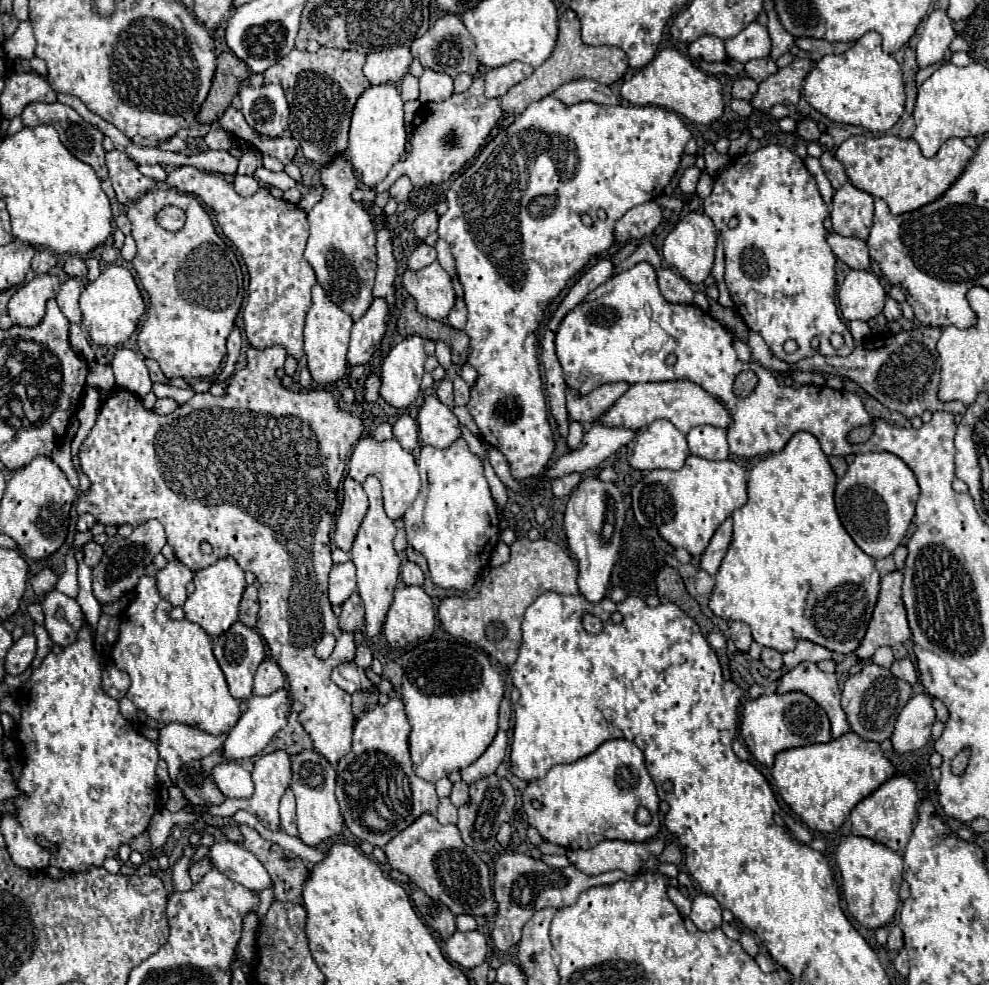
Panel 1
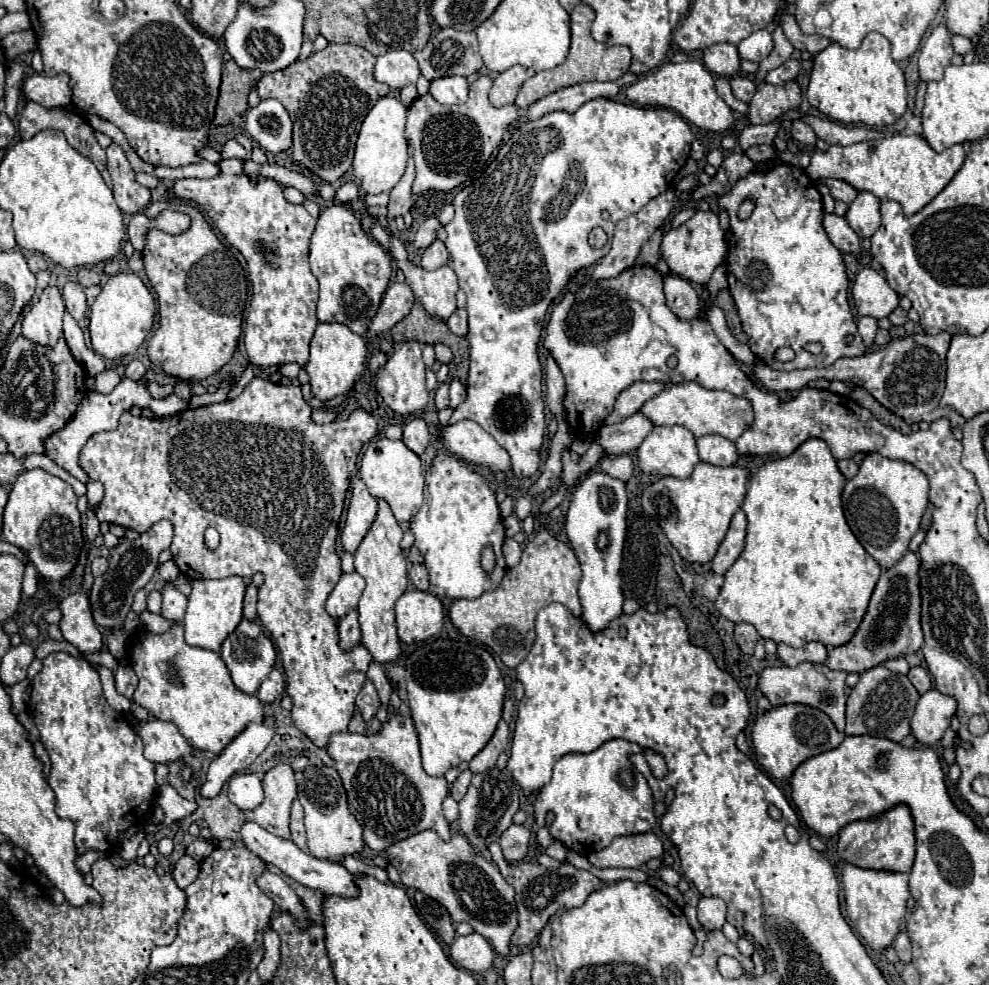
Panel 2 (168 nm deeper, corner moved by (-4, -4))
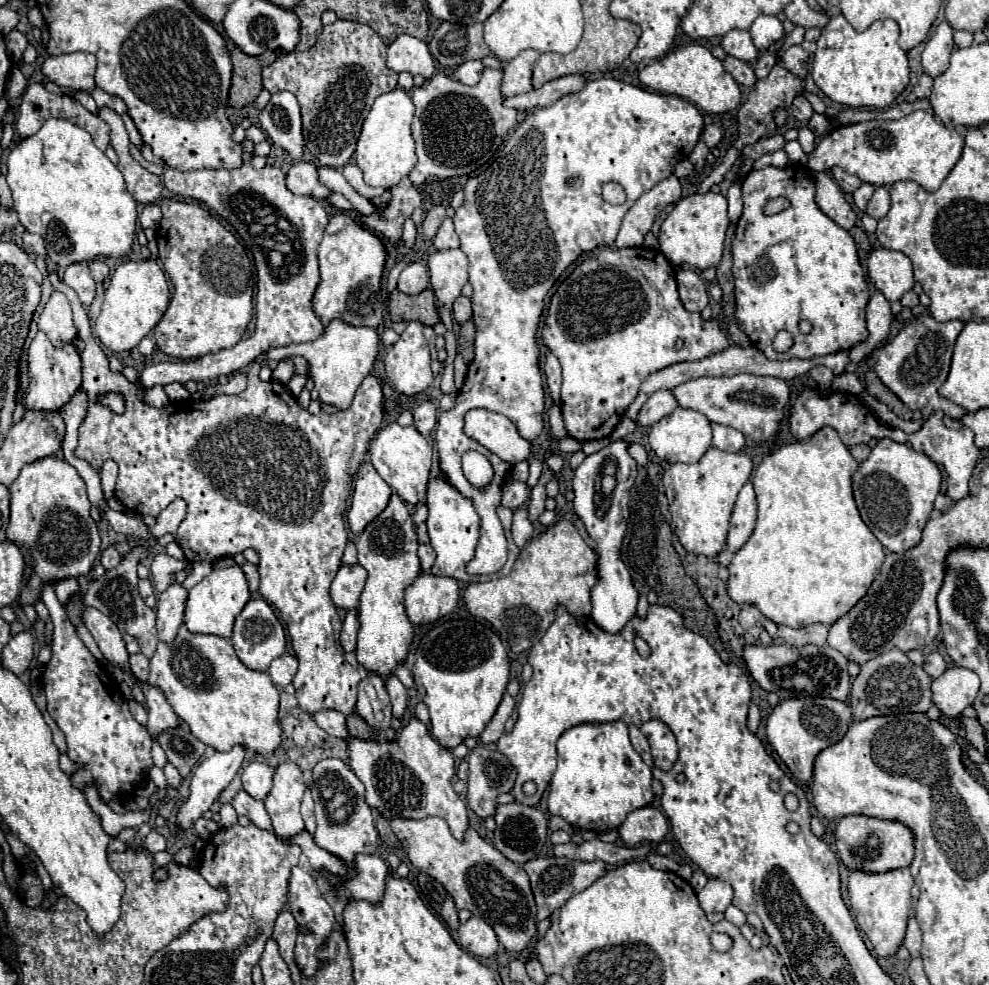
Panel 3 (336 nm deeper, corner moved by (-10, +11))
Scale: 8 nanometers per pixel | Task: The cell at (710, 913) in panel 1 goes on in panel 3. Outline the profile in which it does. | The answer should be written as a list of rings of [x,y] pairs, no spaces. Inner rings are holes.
[[[709,879],[697,897],[705,913],[723,913],[731,905],[733,889],[721,879]]]

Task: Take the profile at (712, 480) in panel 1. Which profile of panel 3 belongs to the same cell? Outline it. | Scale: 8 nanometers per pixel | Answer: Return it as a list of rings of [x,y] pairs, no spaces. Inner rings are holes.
[[[709,447],[701,461],[685,465],[675,463],[663,473],[665,495],[669,499],[669,513],[681,545],[695,555],[713,557],[725,547],[729,517],[739,489],[749,481],[753,463],[745,453],[727,453]]]

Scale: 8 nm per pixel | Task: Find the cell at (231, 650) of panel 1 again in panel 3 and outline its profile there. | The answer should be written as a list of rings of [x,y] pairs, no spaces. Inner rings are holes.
[[[251,599],[243,611],[237,615],[235,619],[235,627],[233,627],[233,635],[231,635],[231,643],[235,647],[235,653],[239,657],[239,661],[253,669],[253,671],[267,671],[271,661],[279,655],[285,653],[285,631],[283,625],[279,623],[279,619],[275,617],[271,605],[265,599]]]

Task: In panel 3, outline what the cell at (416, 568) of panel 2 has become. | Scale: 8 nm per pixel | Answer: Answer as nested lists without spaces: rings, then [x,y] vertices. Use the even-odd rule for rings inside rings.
[[[419,545],[419,559],[421,559],[421,569],[427,573],[431,571],[433,563],[435,563],[435,551],[431,545]]]

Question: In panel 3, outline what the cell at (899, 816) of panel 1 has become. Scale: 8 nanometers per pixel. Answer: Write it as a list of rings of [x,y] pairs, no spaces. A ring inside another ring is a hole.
[[[847,815],[837,823],[835,837],[837,837],[839,857],[849,869],[881,873],[881,871],[909,867],[913,861],[915,835],[907,825],[899,821],[885,821],[885,819],[865,817],[865,815]]]

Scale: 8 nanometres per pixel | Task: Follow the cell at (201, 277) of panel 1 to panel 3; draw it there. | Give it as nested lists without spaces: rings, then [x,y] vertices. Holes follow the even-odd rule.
[[[161,199],[159,205],[163,219],[155,239],[173,293],[169,309],[153,329],[157,347],[177,359],[199,359],[237,345],[252,319],[256,286],[254,266],[243,245],[197,203]]]

